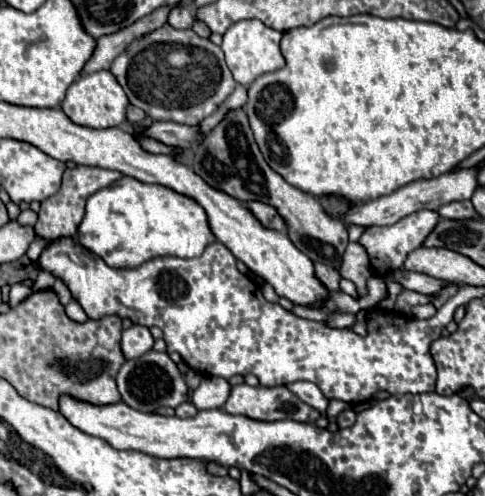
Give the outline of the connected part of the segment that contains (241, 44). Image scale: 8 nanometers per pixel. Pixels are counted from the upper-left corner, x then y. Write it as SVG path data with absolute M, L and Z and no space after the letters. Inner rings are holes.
M239 20L233 26L229 26L227 32L223 34L221 50L225 52L225 62L227 62L233 78L239 84L249 86L257 76L283 68L285 58L279 50L279 40L281 40L281 32L265 26L259 20Z

